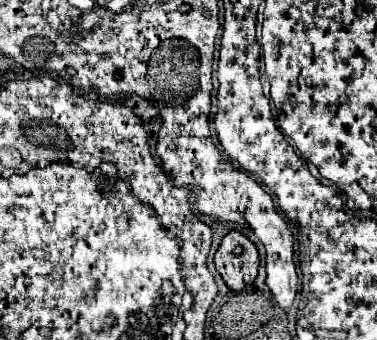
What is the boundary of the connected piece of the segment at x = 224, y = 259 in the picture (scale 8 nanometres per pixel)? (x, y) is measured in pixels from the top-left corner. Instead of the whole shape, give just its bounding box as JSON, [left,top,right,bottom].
[214,231,258,291]

